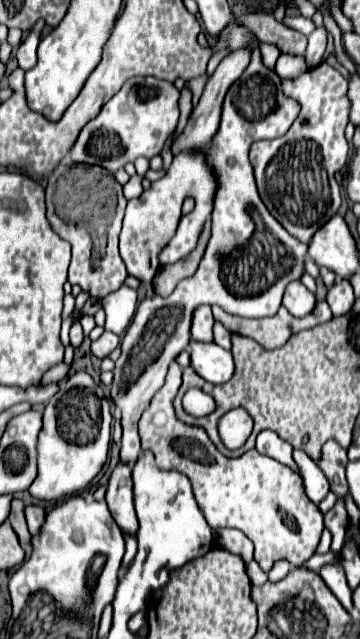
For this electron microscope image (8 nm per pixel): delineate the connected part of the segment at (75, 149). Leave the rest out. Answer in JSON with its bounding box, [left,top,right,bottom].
[70,78,180,172]

